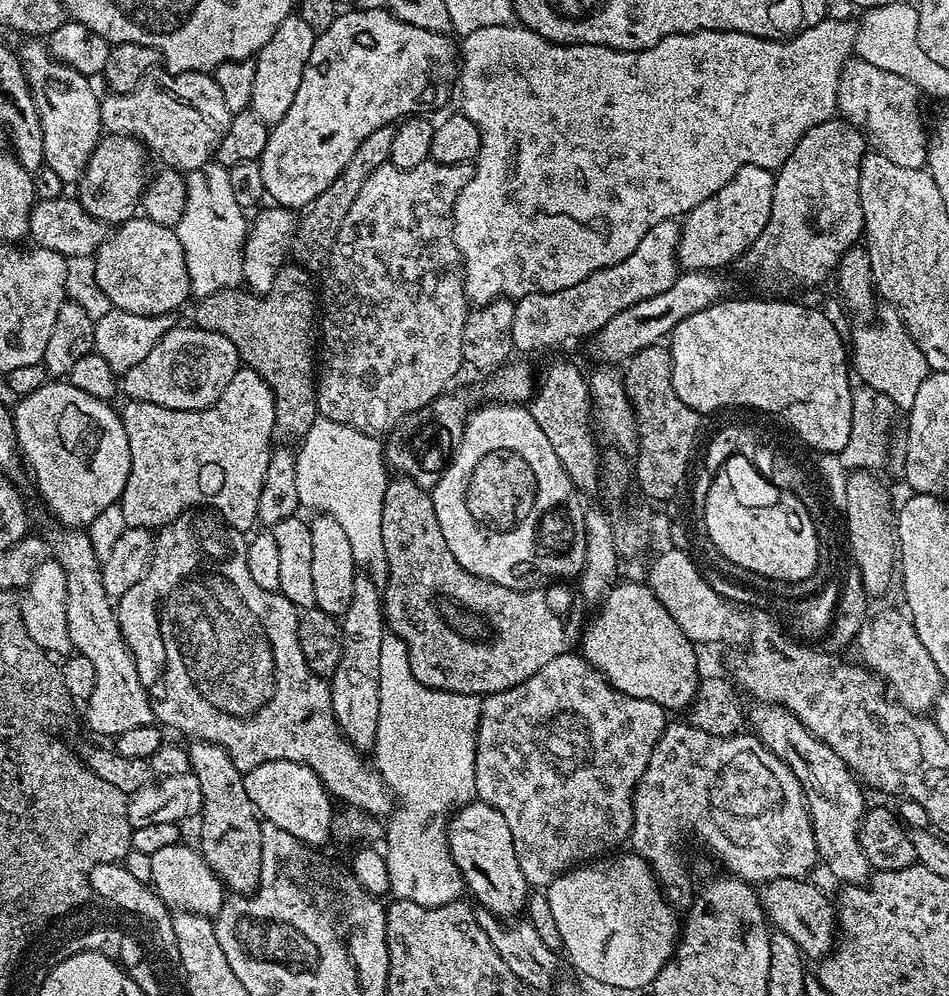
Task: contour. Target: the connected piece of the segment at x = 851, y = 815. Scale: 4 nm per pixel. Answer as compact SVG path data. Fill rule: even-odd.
M759 702L751 706L753 708L749 707L746 712L747 723L752 723L751 731L776 757L786 762L786 766L790 766L794 778L798 778L802 786L819 863L825 864L829 874L840 880L841 885L865 883L873 868L859 841L860 824L866 813L866 805L865 789L856 773L851 772L846 762L842 762L842 758L838 758L838 754L834 754L826 742L810 734L810 730L806 730L806 726L785 708Z

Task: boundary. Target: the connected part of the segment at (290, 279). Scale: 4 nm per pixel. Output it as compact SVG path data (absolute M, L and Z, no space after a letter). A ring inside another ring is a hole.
M285 263L278 270L270 290L263 294L237 286L199 297L196 305L191 305L191 323L198 328L220 332L234 342L241 365L257 372L274 394L276 432L302 438L318 419L318 292L314 284L312 288L312 276L308 273L311 271L296 264Z

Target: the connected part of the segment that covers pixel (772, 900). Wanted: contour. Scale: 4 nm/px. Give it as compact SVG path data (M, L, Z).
M774 878L759 889L760 904L769 925L788 936L809 961L819 962L832 951L838 939L833 901L808 878Z

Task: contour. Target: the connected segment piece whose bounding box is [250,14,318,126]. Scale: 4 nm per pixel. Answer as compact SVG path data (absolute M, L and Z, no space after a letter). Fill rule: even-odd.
M298 14L285 18L282 26L274 30L270 42L262 46L254 59L254 94L250 98L250 109L266 125L277 124L286 118L286 110L294 102L298 86L302 83L302 70L306 70L306 62L310 62L310 50L314 50L314 42L318 33Z

